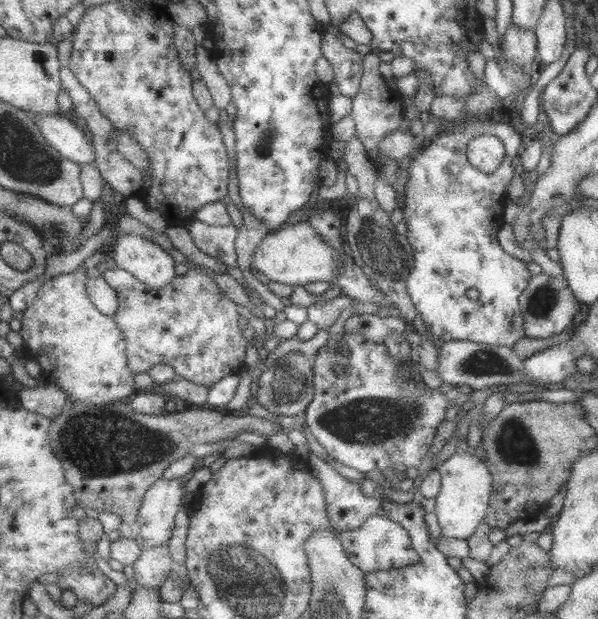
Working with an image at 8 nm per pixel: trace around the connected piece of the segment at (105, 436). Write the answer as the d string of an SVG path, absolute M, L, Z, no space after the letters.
M127 400L109 402L97 406L87 402L73 402L55 420L49 430L49 441L61 461L64 461L64 471L68 483L75 489L76 499L80 508L90 508L101 512L111 512L119 515L123 522L136 527L140 517L141 507L144 505L145 495L159 480L162 480L165 471L173 461L191 454L190 449L200 443L217 443L232 440L241 433L255 432L266 438L277 433L287 434L288 428L281 424L271 423L264 418L263 413L256 416L246 412L229 413L224 410L208 406L201 409L187 409L174 414L144 414L133 408Z

